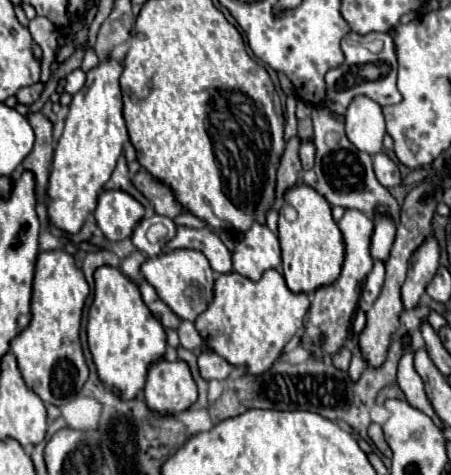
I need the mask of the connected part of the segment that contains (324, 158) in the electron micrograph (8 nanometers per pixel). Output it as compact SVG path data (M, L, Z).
M326 107L312 109L314 121L314 145L316 145L316 163L310 171L302 175L302 183L316 189L320 195L326 197L330 205L340 205L344 209L358 209L368 217L378 213L390 213L394 219L400 215L400 207L396 199L388 193L386 187L378 183L372 171L372 157L348 141L344 133L344 123L336 121Z

